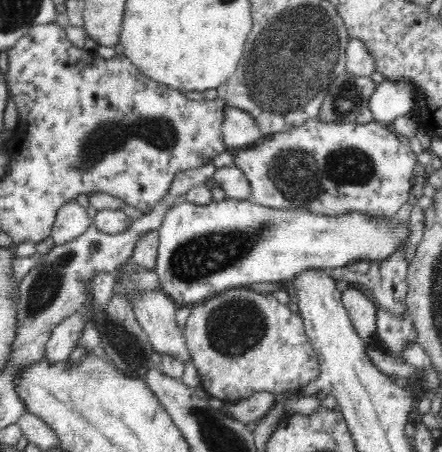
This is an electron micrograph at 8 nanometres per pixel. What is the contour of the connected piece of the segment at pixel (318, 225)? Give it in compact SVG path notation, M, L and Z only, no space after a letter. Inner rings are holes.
M225 198L224 200L225 201L213 200L209 205L195 205L180 200L173 208L167 211L161 227L158 229L159 245L157 263L155 263L154 271L158 275L160 287L174 302L183 304L199 303L199 301L207 300L209 297L219 292L231 288L247 287L254 283L290 283L295 275L299 275L299 273L303 273L303 271L309 271L309 269L313 271L330 271L337 269L337 267L345 267L345 265L349 265L349 263L357 263L357 261L381 263L381 261L385 261L389 255L393 255L397 249L401 249L403 245L407 247L409 235L411 235L408 221L396 223L397 220L395 218L393 220L380 219L379 217L368 217L367 215L362 215L362 213L347 213L347 215L332 217L331 215L318 215L317 213L312 213L303 207L297 207L297 209L272 209L271 207L257 205L250 199L236 200L233 198Z

